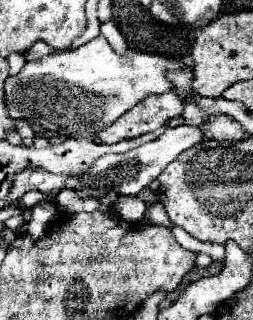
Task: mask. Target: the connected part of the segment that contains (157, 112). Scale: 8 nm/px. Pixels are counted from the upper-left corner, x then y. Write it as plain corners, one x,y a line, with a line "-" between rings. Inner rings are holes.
168,91
164,95
150,95
118,117
106,131
98,133
98,139
106,145
112,145
122,139
140,137
144,133
156,131
172,117
178,117
182,111
184,101
178,97
178,93

